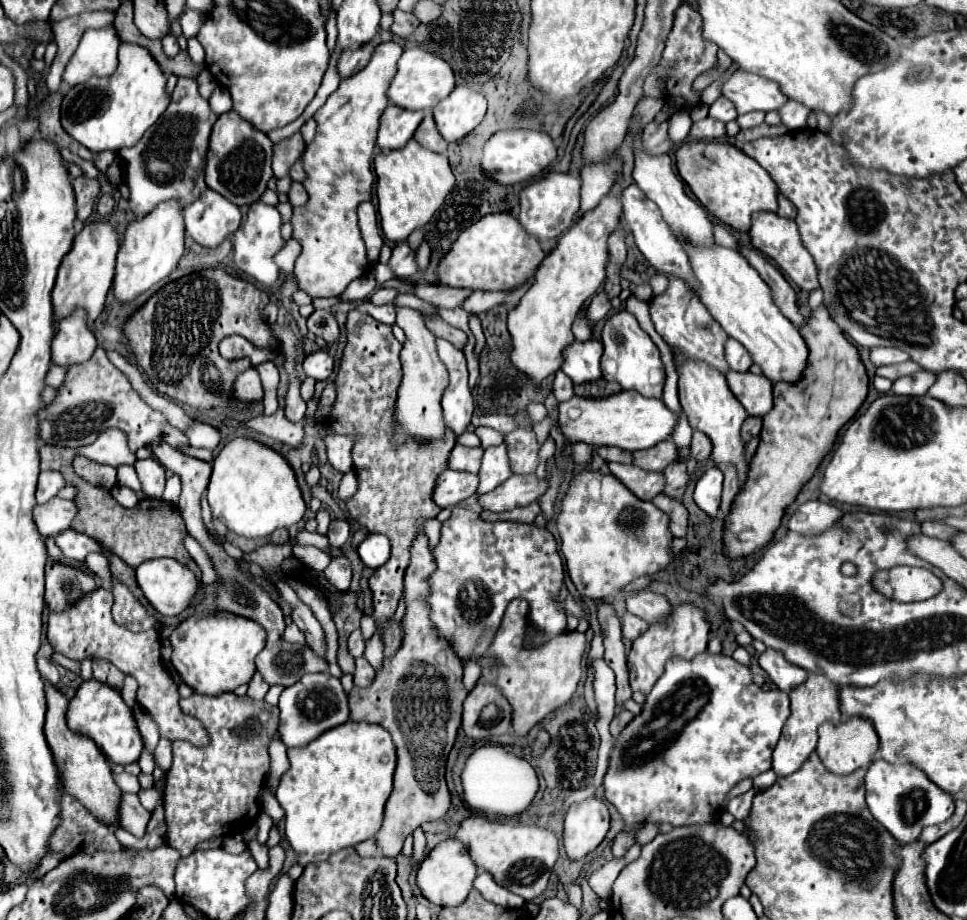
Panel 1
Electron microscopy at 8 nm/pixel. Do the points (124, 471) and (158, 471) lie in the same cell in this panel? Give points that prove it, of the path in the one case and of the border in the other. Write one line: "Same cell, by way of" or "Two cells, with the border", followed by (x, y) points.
Two cells, with the border (134, 466), (136, 475), (138, 476), (138, 479), (141, 483), (142, 491), (144, 491), (144, 493), (146, 493), (147, 496)

